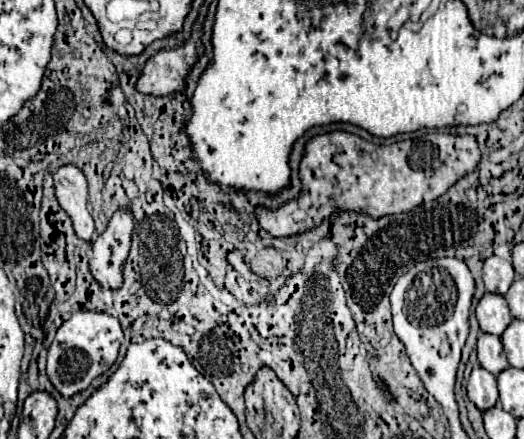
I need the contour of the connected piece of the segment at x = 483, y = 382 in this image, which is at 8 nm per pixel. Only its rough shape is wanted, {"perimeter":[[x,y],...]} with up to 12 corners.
{"perimeter":[[474,368],[468,398],[484,412],[498,404],[496,378]]}

